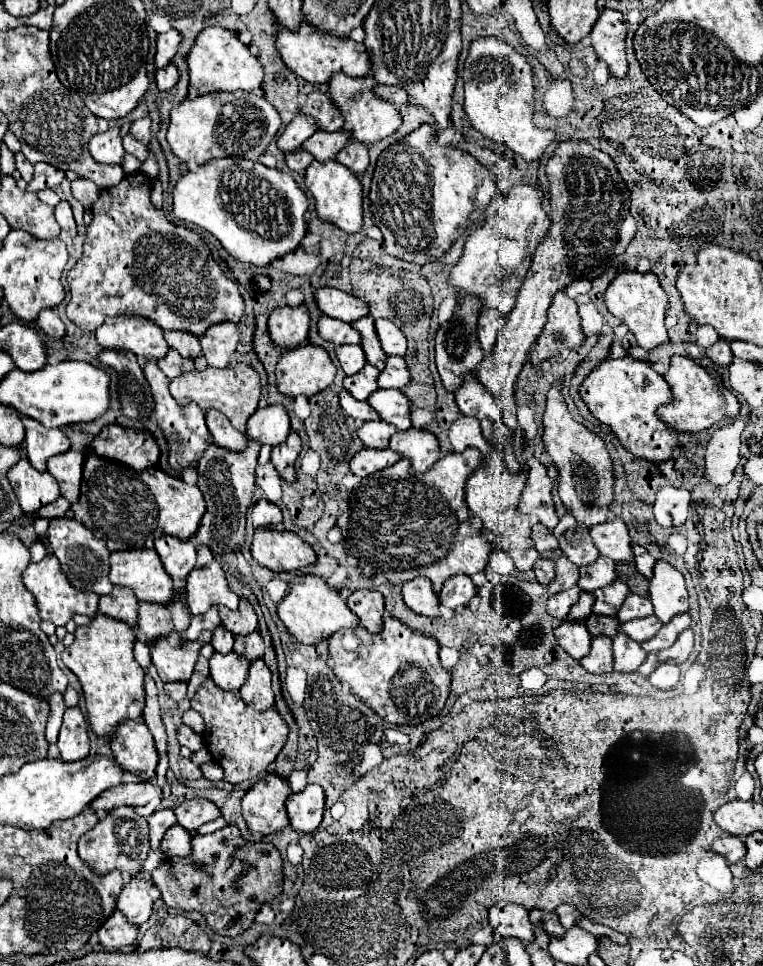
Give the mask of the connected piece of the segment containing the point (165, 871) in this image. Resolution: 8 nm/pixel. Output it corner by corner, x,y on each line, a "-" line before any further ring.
224,826
222,830
216,830
214,834
192,838
194,852
192,852
190,860
162,862
152,872
152,880
158,886
158,890
162,892
162,900
166,902
166,906
182,908
182,910
198,910
216,934
240,936
242,932
246,932
252,926
260,906
264,902
272,902
276,896
282,894
282,856
272,844
266,844
266,848
262,848
262,846
264,844
244,840
236,826

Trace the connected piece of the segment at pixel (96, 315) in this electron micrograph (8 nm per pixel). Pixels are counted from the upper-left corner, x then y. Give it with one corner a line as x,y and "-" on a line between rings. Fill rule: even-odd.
142,172
100,192
82,258
68,272
68,286
72,298
66,316
84,332
94,332
108,316
144,316
162,330
184,330
202,338
218,322
238,324
244,312
238,286
224,276
206,242
188,228
172,226
162,210
152,208
150,182
-
118,238
124,240
120,252

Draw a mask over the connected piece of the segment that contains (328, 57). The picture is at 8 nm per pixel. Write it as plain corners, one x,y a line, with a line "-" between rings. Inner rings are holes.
302,22
302,28
298,28
298,32
286,32
286,28
278,28
276,46
282,54
284,64
310,84
326,84
336,72
342,72
352,78
364,78
370,74
370,56
364,44
358,44
352,38
336,38
318,32
306,22

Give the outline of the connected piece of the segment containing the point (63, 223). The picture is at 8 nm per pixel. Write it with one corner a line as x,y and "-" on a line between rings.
62,200
56,208
54,208
54,216
56,222
60,224
60,228
64,232
68,232
68,236
76,236
76,224
74,224
74,216
72,216
72,208
66,200

